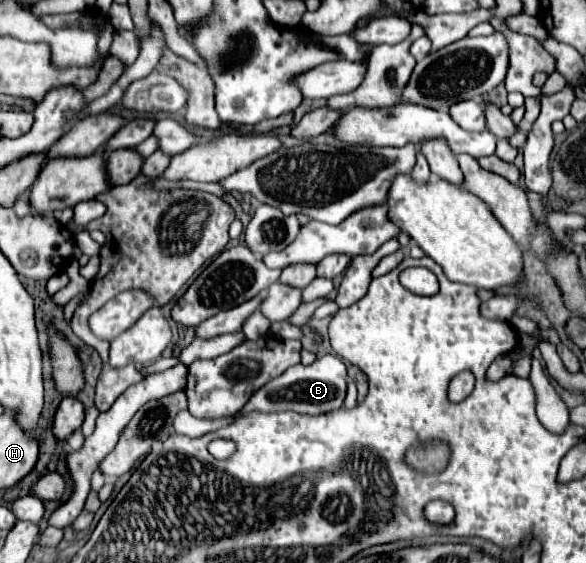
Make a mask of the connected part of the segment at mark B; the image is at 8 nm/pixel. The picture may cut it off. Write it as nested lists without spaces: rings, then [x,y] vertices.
[[[323,355],[321,359],[315,359],[311,365],[293,365],[279,377],[265,383],[259,391],[253,393],[253,397],[245,403],[245,407],[239,413],[275,413],[275,411],[297,411],[303,415],[319,415],[333,409],[339,409],[343,405],[347,391],[347,369],[345,363],[337,355]]]

